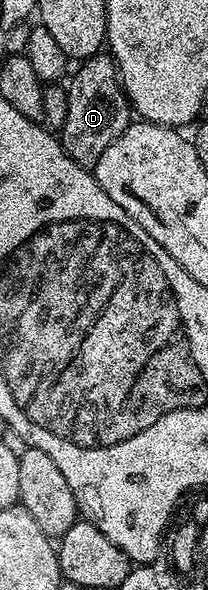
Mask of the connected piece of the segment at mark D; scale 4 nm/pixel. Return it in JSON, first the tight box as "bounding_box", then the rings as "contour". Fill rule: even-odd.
{"bounding_box":[58,54,134,166],"contour":[[[108,54],[89,56],[66,84],[68,105],[66,122],[58,130],[58,139],[64,145],[64,152],[74,158],[74,162],[85,166],[95,166],[102,150],[117,140],[128,125],[133,123],[134,113],[128,96],[120,84],[120,72],[116,61]]]}

